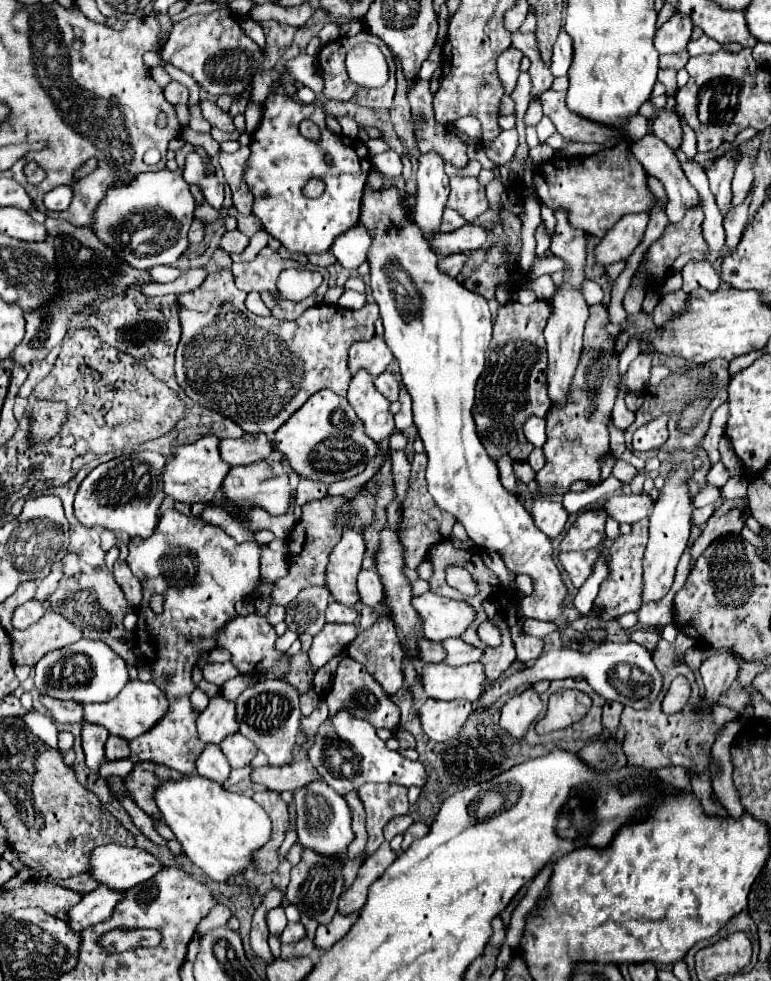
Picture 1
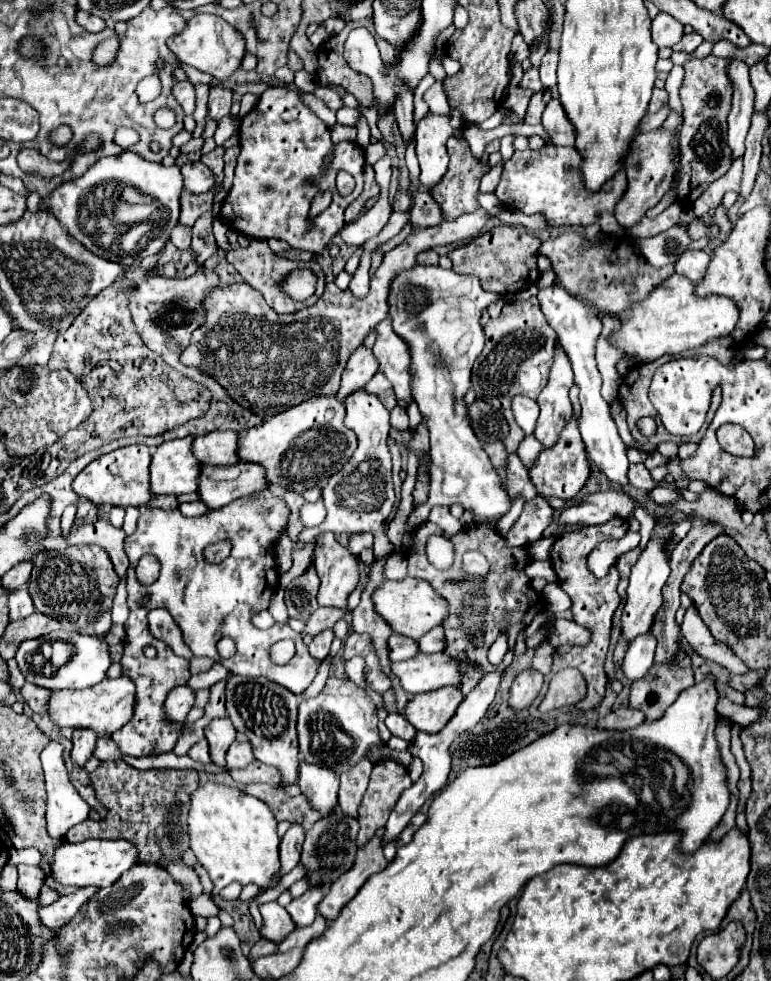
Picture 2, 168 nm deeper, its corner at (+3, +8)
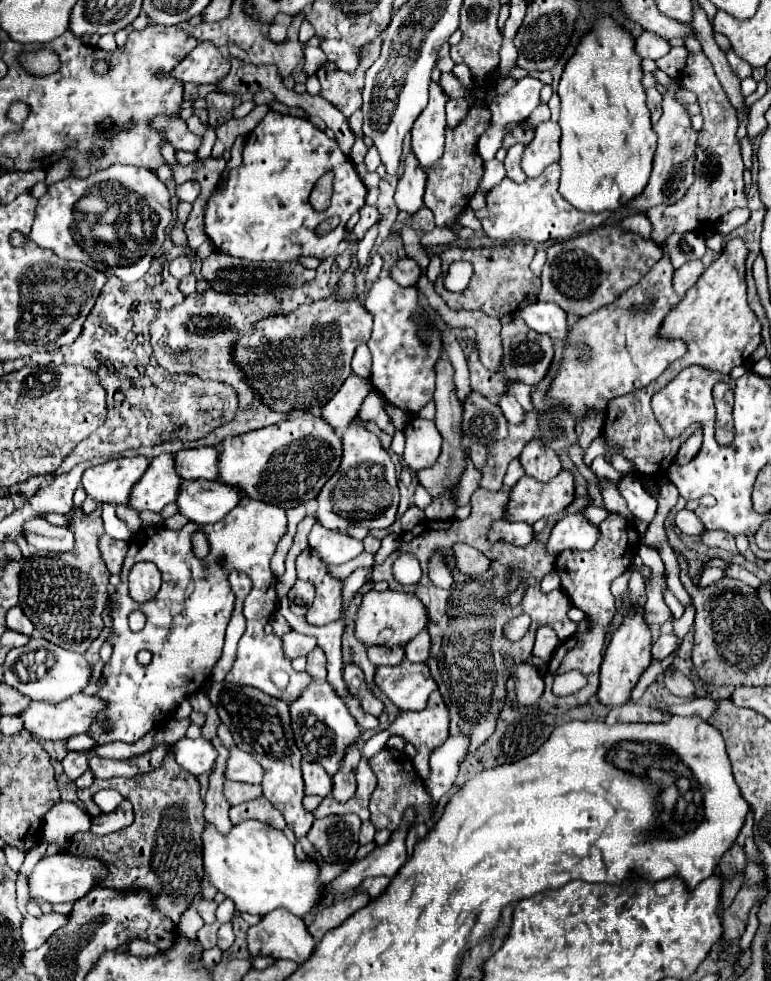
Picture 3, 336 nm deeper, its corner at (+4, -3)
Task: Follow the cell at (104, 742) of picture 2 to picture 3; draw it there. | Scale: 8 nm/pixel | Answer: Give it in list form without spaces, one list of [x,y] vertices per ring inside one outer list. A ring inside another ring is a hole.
[[[168,746],[158,748],[156,752],[148,752],[148,756],[132,758],[132,760],[106,760],[98,756],[90,756],[90,770],[96,778],[116,778],[116,776],[136,776],[140,772],[148,772],[148,768],[156,768],[160,760],[168,752]]]

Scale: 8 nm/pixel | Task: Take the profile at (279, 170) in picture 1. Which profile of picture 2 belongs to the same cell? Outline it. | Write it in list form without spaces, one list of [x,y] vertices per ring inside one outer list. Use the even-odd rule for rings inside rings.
[[[279,85],[269,87],[259,97],[255,109],[241,119],[239,141],[241,141],[241,155],[239,155],[237,167],[235,167],[235,181],[225,199],[225,205],[221,207],[223,223],[249,237],[283,239],[291,247],[297,247],[301,251],[319,253],[321,249],[325,249],[329,245],[329,241],[337,235],[337,231],[345,225],[343,213],[357,199],[357,189],[359,189],[359,195],[363,191],[363,167],[365,167],[363,149],[353,141],[341,141],[341,143],[333,145],[327,125],[303,103],[301,93],[295,89],[279,87]],[[329,155],[331,155],[331,163],[325,165],[325,157],[329,157]],[[341,169],[351,173],[355,179],[355,189],[349,195],[341,195],[335,185],[335,175]],[[319,191],[331,191],[333,201],[331,201],[329,209],[325,209],[317,217],[309,219],[311,201]]]

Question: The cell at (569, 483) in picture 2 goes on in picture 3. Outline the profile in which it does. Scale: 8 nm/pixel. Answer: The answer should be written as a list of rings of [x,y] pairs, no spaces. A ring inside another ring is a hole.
[[[560,472],[552,484],[536,484],[532,478],[520,478],[508,494],[506,518],[510,522],[534,524],[540,518],[556,516],[574,498],[574,480],[570,472]]]

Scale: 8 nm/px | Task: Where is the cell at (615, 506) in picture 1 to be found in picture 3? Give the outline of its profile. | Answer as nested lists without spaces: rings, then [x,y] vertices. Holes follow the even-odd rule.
[[[570,514],[558,520],[550,532],[548,552],[558,556],[562,550],[588,550],[596,544],[596,526],[582,514]]]

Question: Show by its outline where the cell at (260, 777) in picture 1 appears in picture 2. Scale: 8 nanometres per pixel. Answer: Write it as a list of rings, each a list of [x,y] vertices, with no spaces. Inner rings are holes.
[[[253,761],[251,765],[243,767],[243,769],[235,769],[229,771],[229,775],[241,783],[241,785],[249,785],[249,783],[269,783],[269,785],[281,785],[281,771],[277,767],[265,765],[261,761]]]

